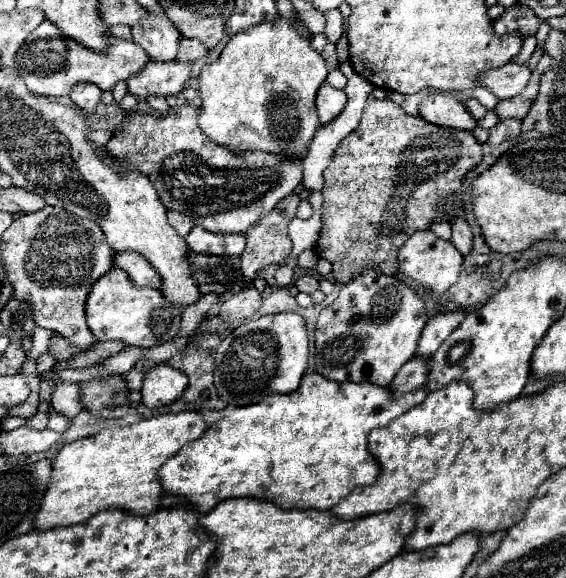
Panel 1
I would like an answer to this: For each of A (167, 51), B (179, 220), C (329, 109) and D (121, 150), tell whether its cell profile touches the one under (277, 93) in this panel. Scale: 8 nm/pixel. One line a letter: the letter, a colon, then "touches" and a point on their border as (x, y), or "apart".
A: apart
B: apart
C: touches (315, 104)
D: touches (244, 151)

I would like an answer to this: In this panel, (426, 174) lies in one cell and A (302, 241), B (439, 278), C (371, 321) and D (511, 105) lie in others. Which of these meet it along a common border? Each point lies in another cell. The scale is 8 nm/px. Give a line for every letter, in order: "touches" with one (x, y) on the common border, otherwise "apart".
A: touches (321, 219)
B: touches (404, 243)
C: touches (371, 269)
D: apart

